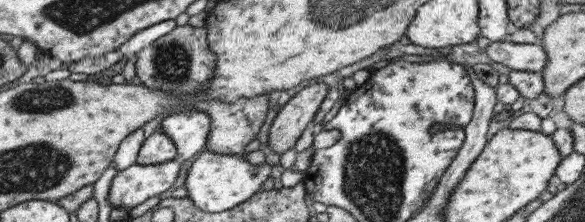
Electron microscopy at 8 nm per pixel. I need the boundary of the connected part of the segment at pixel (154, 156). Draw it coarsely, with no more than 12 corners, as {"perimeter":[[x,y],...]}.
{"perimeter":[[159,127],[141,142],[135,163],[155,165],[176,157]]}

